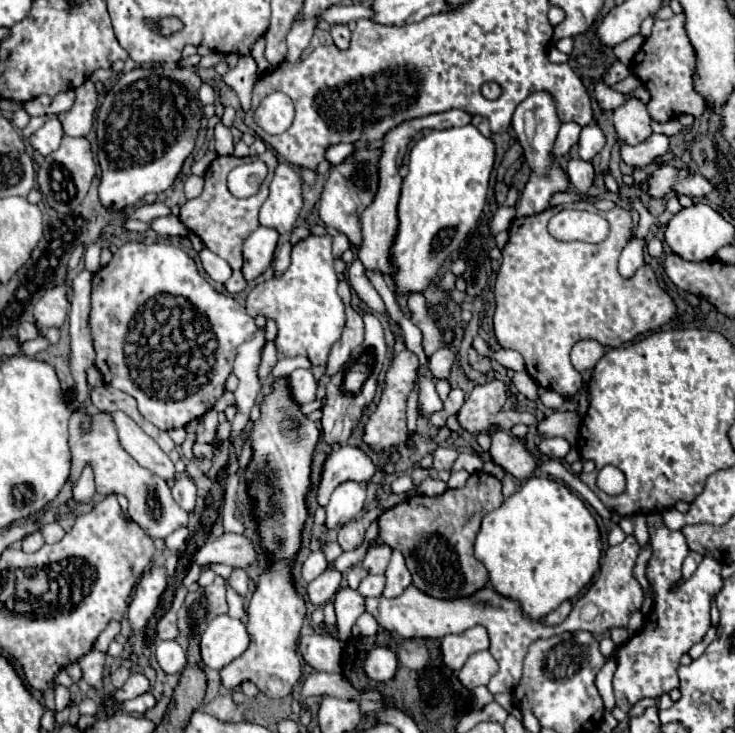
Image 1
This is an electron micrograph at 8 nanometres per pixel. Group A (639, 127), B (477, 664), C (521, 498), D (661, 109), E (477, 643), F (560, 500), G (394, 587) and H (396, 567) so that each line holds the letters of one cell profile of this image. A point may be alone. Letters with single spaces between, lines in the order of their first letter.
A
B
C F
D
E
G H

